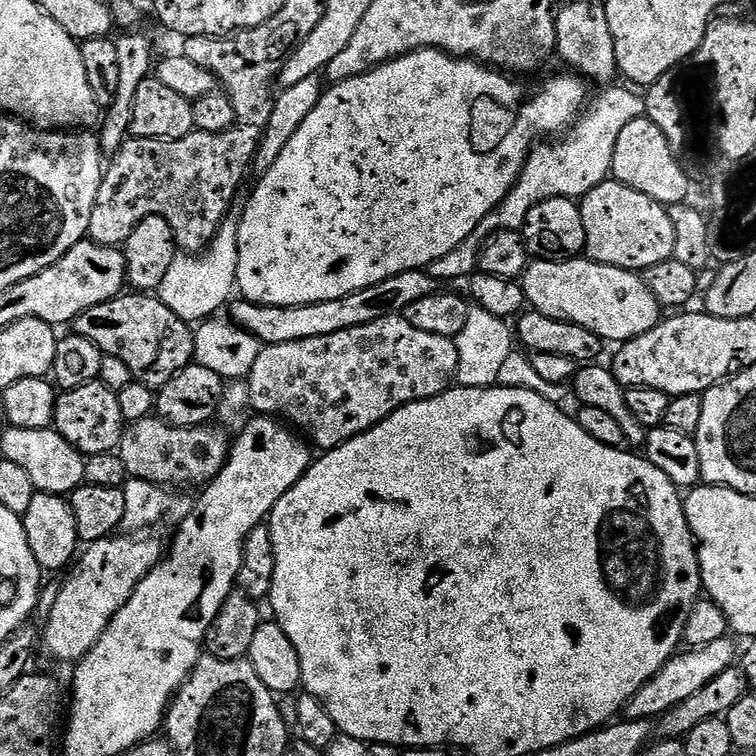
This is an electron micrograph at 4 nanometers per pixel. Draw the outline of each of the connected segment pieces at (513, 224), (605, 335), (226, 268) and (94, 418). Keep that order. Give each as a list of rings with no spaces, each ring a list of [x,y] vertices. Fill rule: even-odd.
[[[616,87],[601,91],[604,93],[596,101],[591,101],[586,115],[567,133],[568,141],[565,144],[551,148],[550,145],[544,144],[548,142],[540,142],[533,147],[522,174],[494,213],[494,220],[500,223],[501,229],[523,229],[530,212],[542,202],[559,196],[583,198],[587,192],[594,190],[594,186],[609,179],[618,134],[622,134],[622,130],[626,130],[630,122],[634,122],[646,112],[646,100],[641,93],[639,96],[638,93],[631,92],[636,91],[631,87]]]
[[[533,259],[525,270],[522,283],[524,299],[535,311],[550,318],[569,320],[586,326],[605,342],[633,340],[656,327],[662,319],[660,303],[648,288],[643,275],[599,264],[596,260]]]
[[[235,219],[225,220],[215,239],[203,252],[177,255],[170,270],[166,270],[166,278],[162,278],[158,289],[158,299],[170,306],[170,310],[174,310],[178,318],[189,322],[206,321],[215,317],[219,313],[216,311],[233,299],[237,291],[239,229],[239,223]]]
[[[99,382],[90,386],[78,386],[78,390],[60,392],[56,398],[56,413],[52,423],[58,434],[70,442],[85,457],[94,454],[116,452],[124,436],[126,422],[122,418],[122,406],[118,406],[118,395]]]

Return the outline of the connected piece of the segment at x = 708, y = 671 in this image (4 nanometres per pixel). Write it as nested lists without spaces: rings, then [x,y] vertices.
[[[725,638],[718,642],[710,642],[710,646],[685,651],[685,656],[683,654],[673,656],[668,661],[668,665],[629,700],[623,715],[630,720],[652,722],[657,718],[662,718],[674,706],[686,702],[686,698],[694,698],[694,694],[698,694],[702,690],[702,686],[714,682],[714,678],[718,678],[718,674],[722,674],[737,663],[738,652],[736,656],[735,642],[737,643],[735,639]]]

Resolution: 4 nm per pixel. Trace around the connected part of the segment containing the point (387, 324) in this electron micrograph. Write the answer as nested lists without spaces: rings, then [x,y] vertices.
[[[403,315],[387,316],[378,322],[354,326],[350,330],[338,330],[338,334],[322,338],[302,338],[302,342],[264,346],[258,362],[255,362],[246,379],[248,402],[265,417],[283,418],[313,445],[316,443],[320,450],[331,450],[368,432],[374,425],[381,424],[402,406],[447,392],[457,379],[458,362],[458,350],[453,337],[426,334],[426,330],[410,326]]]

